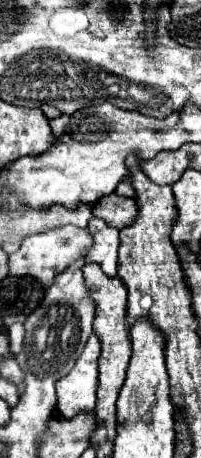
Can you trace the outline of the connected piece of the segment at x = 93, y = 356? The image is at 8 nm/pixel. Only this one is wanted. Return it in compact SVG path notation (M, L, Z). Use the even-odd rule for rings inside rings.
M92 333L74 369L56 383L58 413L64 419L72 419L82 411L94 409L98 389L98 357L100 339L96 333Z

